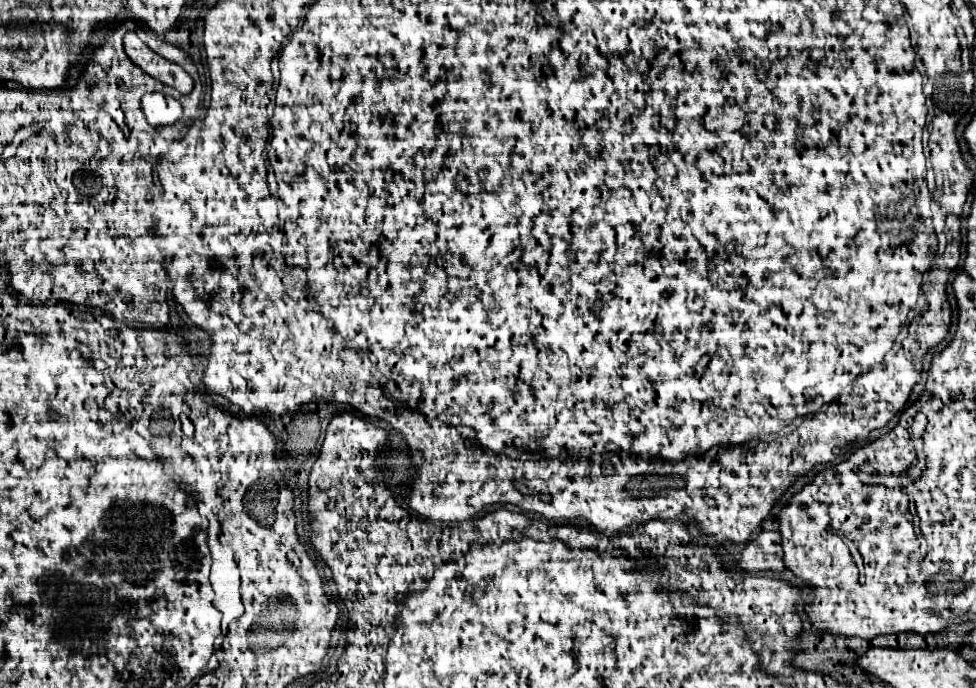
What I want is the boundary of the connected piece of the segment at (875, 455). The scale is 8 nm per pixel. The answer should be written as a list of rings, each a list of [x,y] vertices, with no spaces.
[[[894,427],[884,437],[878,437],[852,453],[846,463],[854,463],[854,467],[868,473],[902,473],[914,465],[914,443],[910,441],[910,435],[902,431],[902,427]]]

